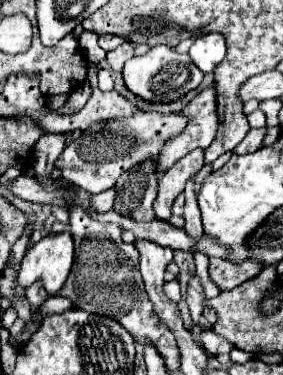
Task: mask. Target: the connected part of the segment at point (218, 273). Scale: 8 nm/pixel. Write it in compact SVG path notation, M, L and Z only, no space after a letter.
M212 257L208 269L210 269L212 281L214 281L222 291L228 291L228 289L234 289L234 287L238 287L240 283L248 281L250 277L254 277L262 267L264 267L264 265L256 265L254 261L244 261L244 263L236 265L236 263L230 263L230 261Z

